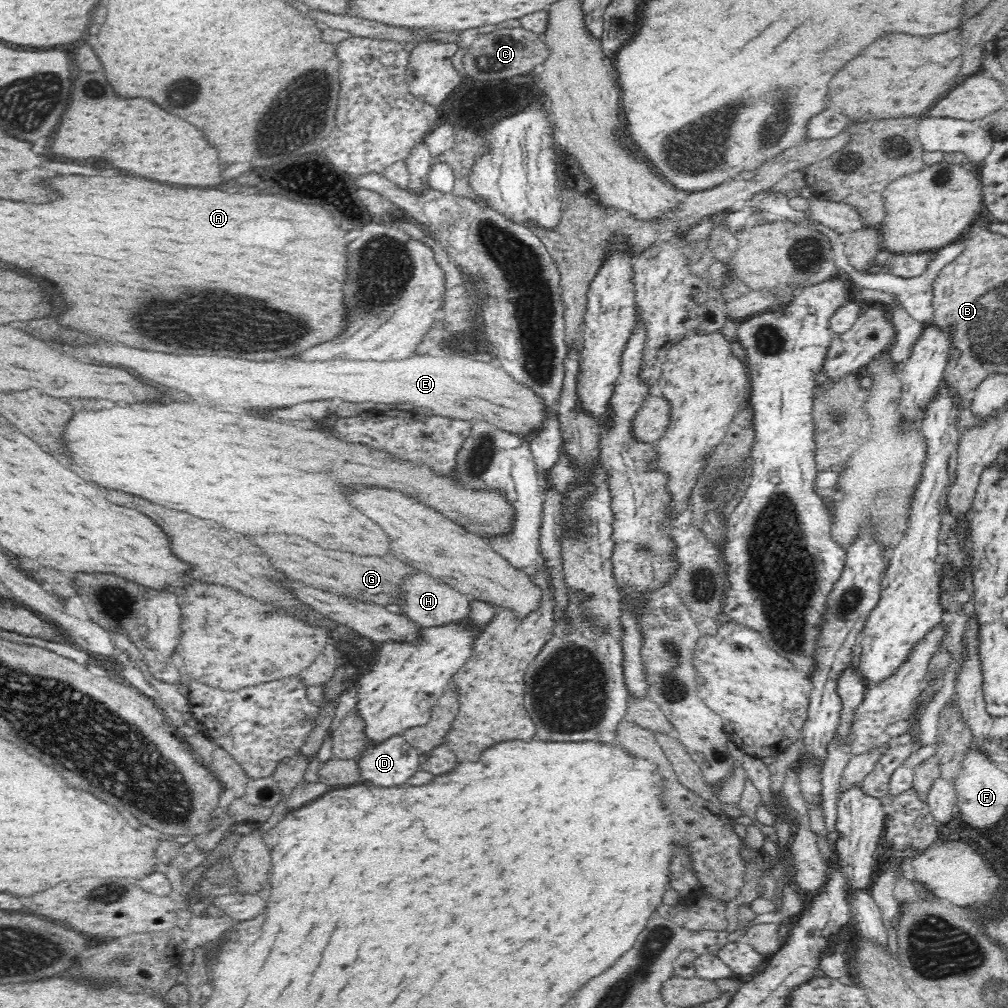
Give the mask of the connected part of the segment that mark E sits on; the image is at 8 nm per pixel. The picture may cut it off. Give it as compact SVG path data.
M78 344L78 346L68 346L66 348L70 356L78 358L78 360L86 360L86 362L92 362L92 364L106 364L106 366L118 366L118 368L126 368L130 372L136 372L136 376L152 382L152 384L158 384L158 392L162 396L158 397L158 403L162 402L164 398L166 404L168 402L199 402L203 406L207 407L229 407L229 410L236 411L236 408L241 412L249 410L251 408L284 408L284 406L294 406L294 404L300 404L300 402L312 402L312 400L330 400L330 398L338 398L342 396L342 400L346 402L354 402L355 404L360 403L374 403L375 405L379 403L384 403L391 407L408 407L412 409L417 408L431 408L434 410L436 415L448 417L448 418L460 418L466 421L473 420L485 420L487 423L493 424L494 426L500 428L500 430L505 430L506 432L513 432L514 434L521 435L523 438L531 438L531 434L536 432L538 428L542 428L542 420L546 418L544 415L544 404L542 398L539 398L532 389L524 387L524 385L516 382L512 376L508 375L506 371L498 366L492 366L488 362L478 362L478 360L470 360L470 358L454 358L448 360L446 358L440 358L440 356L431 356L426 354L426 356L416 356L416 358L404 358L404 360L388 360L388 362L378 361L378 360L326 360L326 362L304 362L296 356L290 356L290 358L278 358L278 360L270 360L270 362L256 362L256 360L244 360L244 358L228 358L228 356L188 356L188 354L162 354L162 352L150 352L150 350L138 350L138 348L128 348L128 346L100 346L100 344Z

